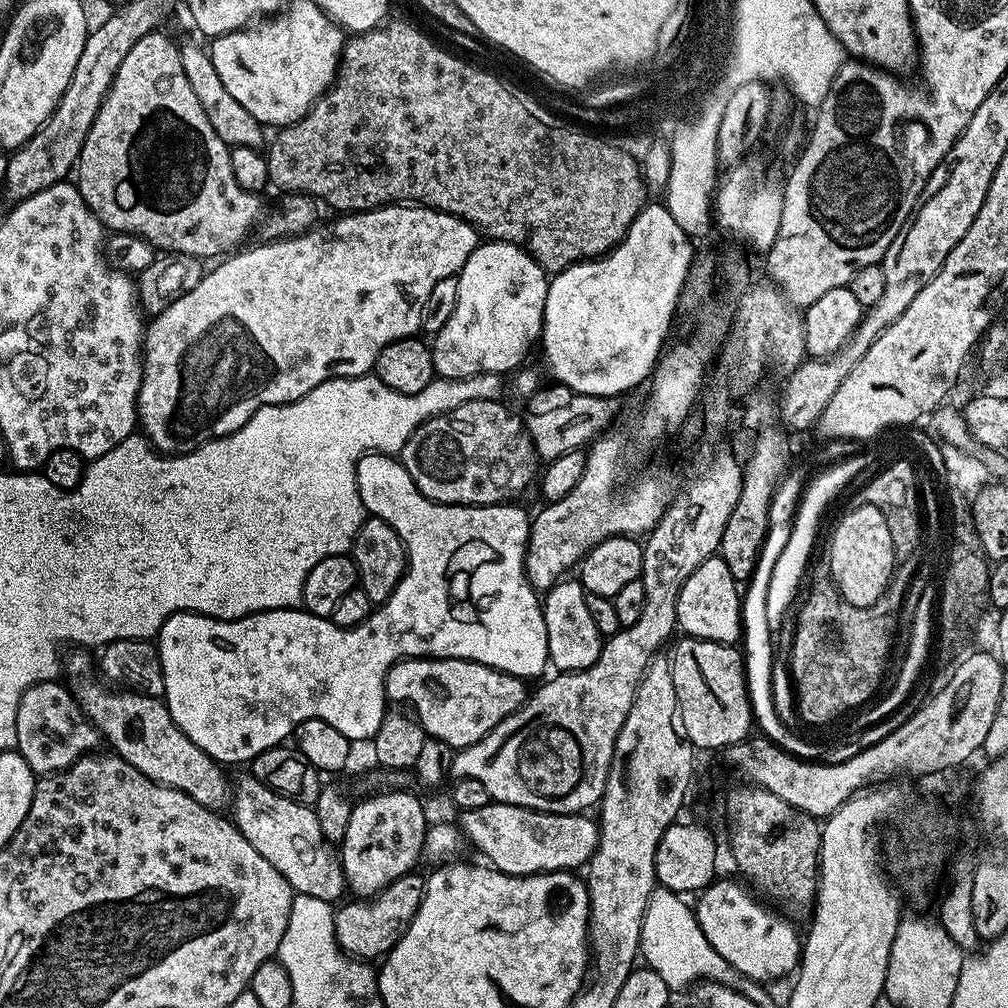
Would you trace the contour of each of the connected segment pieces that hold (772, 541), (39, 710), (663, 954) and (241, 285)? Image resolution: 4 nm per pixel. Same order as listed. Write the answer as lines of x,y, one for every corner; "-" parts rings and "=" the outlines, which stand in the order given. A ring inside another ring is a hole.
770,502
770,522
766,530
764,545
760,551
760,557
756,563
756,569
752,579
747,581
742,592
742,655
744,658
744,670
748,674
748,696
752,699
752,715
763,735
772,743
777,744
783,752
792,756
799,756
804,748
813,744
811,739
795,736
793,729
783,725
775,714
772,701
772,635
770,626
766,622
766,594
770,590
770,574
774,574
774,565
778,563
778,557
786,542
790,542
790,530
796,521
796,511
800,502
794,504
774,504
-
748,588
748,589
747,589
=
60,682
35,684
20,699
15,751
26,758
34,773
59,774
81,756
89,755
98,741
98,733
85,718
75,695
65,685
64,688
=
659,886
650,894
648,908
644,911
644,925
640,931
643,963
653,968
670,990
691,989
697,982
735,985
738,973
734,966
730,966
730,962
726,962
726,958
722,958
722,954
710,946
702,926
698,926
693,905
684,900
687,899
681,893
=
397,202
382,208
372,208
368,212
344,214
336,219
340,220
334,221
333,224
326,225
325,228
316,226
311,230
289,235
287,238
272,238
269,239
269,244
260,244
257,248
246,249
245,252
237,251
235,254
221,259
219,263
217,263
221,264
218,265
213,272
212,269
205,271
203,279
198,282
198,286
194,286
194,290
182,294
182,298
170,302
170,306
166,306
166,310
162,310
158,315
151,317
150,323
152,323
152,325
150,325
149,328
147,325
146,331
142,336
142,371
140,373
140,393
136,398
136,411
138,413
139,427
142,429
143,435
147,436
149,444
152,445
157,453
183,454
185,452
193,452
198,445
206,443
207,440
215,440
218,436
229,436
232,432
238,431
238,429
240,429
262,406
266,406
267,404
289,404
295,400
300,400
306,394
310,394
310,390
314,390
314,386
318,386
327,380
369,375
376,367
378,354
382,354
382,350
386,346
390,346
390,342
398,342
399,340
415,337
417,333
421,331
420,323
422,322
422,314
426,306
426,298
430,298
430,290
434,290
434,285
437,282
442,282
442,278
456,276
460,271
460,267
466,262
466,258
470,258
470,254
475,250
478,243
477,229
473,228
471,224
467,224
465,220
460,220
456,216
450,215
448,212
439,212
437,208
413,206
408,202

